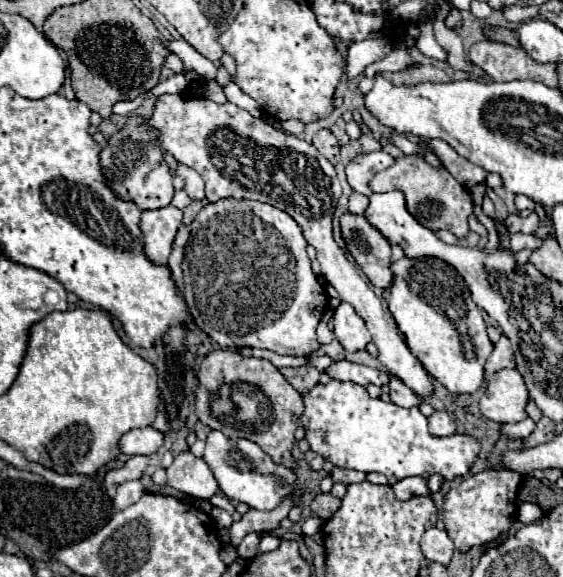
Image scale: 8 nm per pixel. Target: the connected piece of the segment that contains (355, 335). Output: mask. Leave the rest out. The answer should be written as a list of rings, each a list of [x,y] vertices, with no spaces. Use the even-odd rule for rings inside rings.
[[[340,302],[334,312],[334,334],[348,352],[364,350],[366,344],[372,340],[364,320],[348,302]]]

